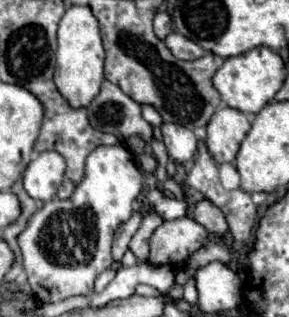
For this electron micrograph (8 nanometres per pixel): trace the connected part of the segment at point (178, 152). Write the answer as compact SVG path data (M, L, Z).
M164 123L162 135L164 135L164 145L168 149L170 159L178 163L186 163L194 157L198 141L190 129L180 127L178 123Z

